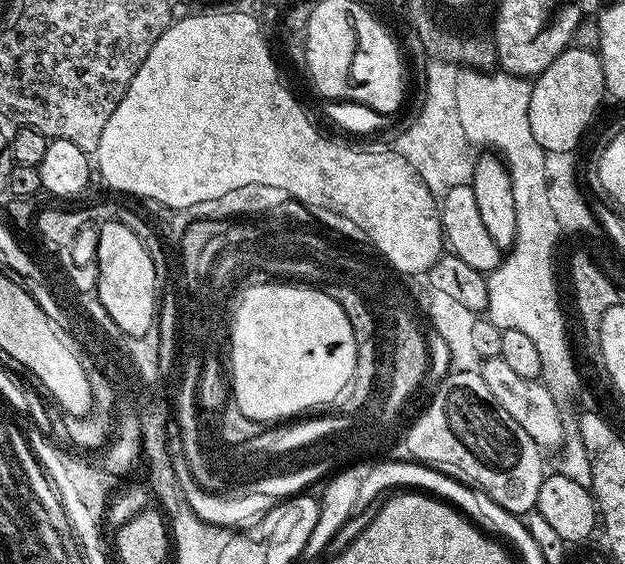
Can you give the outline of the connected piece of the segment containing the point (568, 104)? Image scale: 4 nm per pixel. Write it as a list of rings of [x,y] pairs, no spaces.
[[[571,46],[562,51],[536,78],[532,98],[528,102],[528,122],[542,151],[573,153],[582,140],[586,127],[594,120],[602,96],[607,95],[602,57],[597,51]]]

